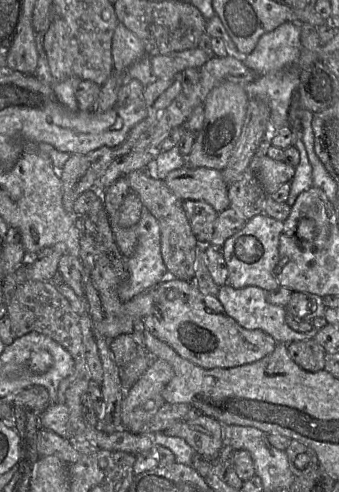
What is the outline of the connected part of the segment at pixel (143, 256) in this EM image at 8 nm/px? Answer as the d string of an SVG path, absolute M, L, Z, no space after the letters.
M144 206L141 209L138 223L134 225L134 231L137 235L137 246L134 253L126 258L127 277L118 288L118 296L123 302L154 287L168 275L161 257L159 223Z

